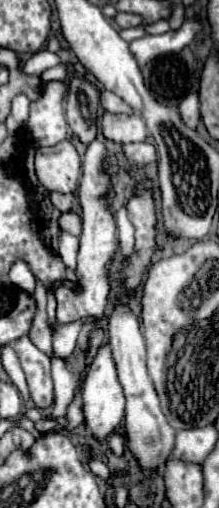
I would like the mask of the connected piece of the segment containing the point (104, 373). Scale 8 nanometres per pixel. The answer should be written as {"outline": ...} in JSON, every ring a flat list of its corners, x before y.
{"outline":[[102,344,102,348,98,350,90,372,82,384,82,400,84,400,84,414,86,414,86,426,92,430,92,434,98,440,108,438,118,424,122,422,124,416,124,404,126,404,126,396,124,396,124,388,118,380,118,370,116,370,116,362,112,358,112,348,110,344]]}

